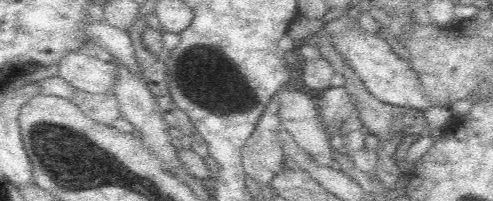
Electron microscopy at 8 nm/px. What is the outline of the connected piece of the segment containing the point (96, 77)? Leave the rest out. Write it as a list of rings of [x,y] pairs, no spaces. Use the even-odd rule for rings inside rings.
[[[82,51],[69,52],[58,64],[59,76],[75,89],[102,94],[114,88],[120,66],[100,61]]]

